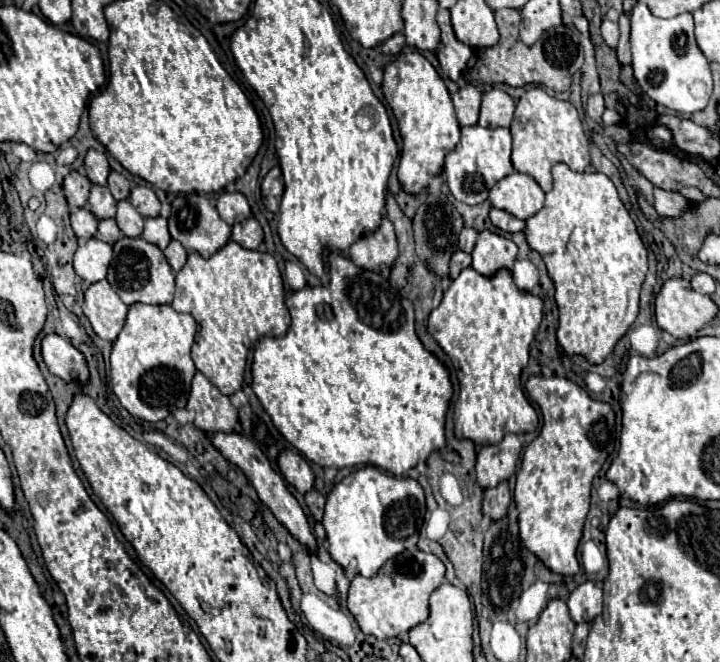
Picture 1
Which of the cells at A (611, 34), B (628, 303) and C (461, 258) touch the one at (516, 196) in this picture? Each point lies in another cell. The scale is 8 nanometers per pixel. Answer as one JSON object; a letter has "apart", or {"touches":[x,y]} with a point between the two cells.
{"A":"apart","B":{"touches":[539,209]},"C":"apart"}

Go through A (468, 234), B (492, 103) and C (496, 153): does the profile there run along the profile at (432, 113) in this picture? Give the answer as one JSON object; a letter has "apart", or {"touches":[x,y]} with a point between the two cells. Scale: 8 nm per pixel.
{"A":"apart","B":"apart","C":{"touches":[453,149]}}

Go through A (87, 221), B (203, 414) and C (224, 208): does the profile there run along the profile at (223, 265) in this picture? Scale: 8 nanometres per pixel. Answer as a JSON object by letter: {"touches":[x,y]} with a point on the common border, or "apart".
{"A":"apart","B":{"touches":[211,383]},"C":"apart"}

